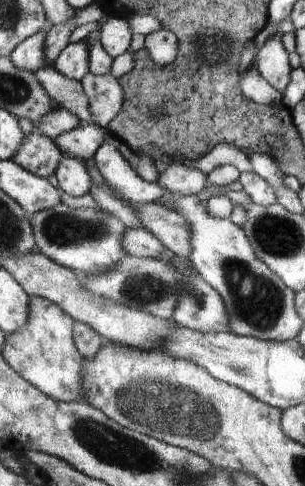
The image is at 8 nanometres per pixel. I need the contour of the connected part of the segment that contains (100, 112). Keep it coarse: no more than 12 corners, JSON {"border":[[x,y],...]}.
{"border":[[109,73],[82,82],[93,122],[107,127],[121,112],[123,93]]}

